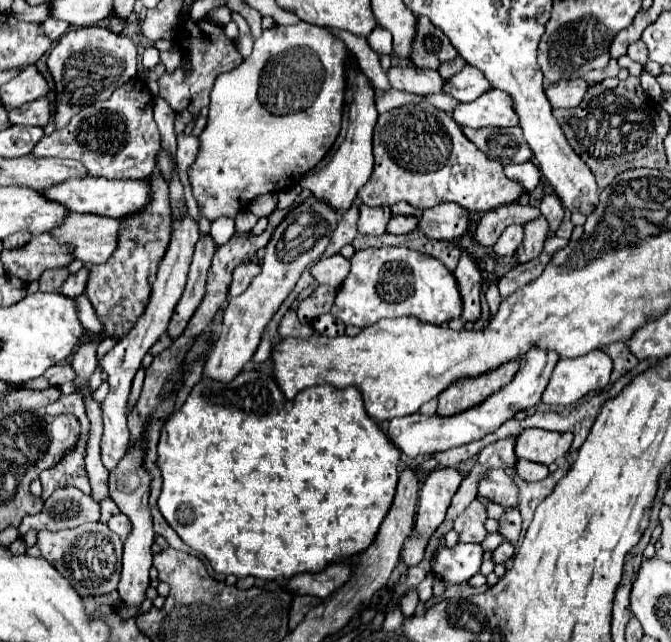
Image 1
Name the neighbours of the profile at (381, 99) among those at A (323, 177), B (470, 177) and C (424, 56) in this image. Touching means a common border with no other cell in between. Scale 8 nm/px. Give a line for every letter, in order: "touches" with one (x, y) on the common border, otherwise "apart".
A: touches (374, 101)
B: touches (400, 105)
C: apart

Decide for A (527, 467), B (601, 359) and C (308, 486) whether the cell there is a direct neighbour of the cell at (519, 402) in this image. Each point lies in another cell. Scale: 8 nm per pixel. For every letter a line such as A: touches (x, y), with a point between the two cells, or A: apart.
A: apart
B: touches (548, 382)
C: touches (391, 440)

